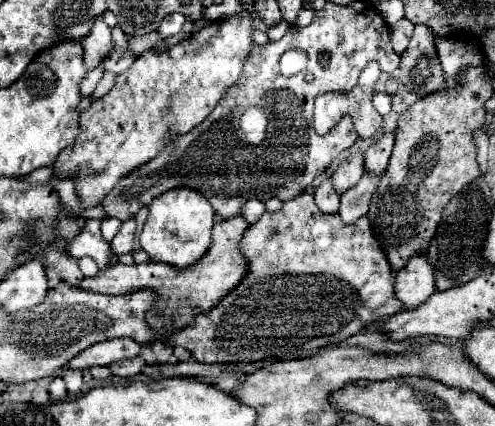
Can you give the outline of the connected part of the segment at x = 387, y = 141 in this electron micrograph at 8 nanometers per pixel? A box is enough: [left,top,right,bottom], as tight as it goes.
[364,133,394,177]

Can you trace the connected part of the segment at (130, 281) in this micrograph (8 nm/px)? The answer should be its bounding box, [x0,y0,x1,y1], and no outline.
[80,215,248,363]

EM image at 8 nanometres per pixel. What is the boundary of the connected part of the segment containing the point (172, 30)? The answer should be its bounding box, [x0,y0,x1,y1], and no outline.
[158,13,184,39]

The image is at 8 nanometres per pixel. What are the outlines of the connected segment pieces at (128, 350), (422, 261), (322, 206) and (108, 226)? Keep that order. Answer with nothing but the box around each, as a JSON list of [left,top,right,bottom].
[[66,339,140,369],[394,255,436,309],[314,179,340,213],[102,217,122,241]]

